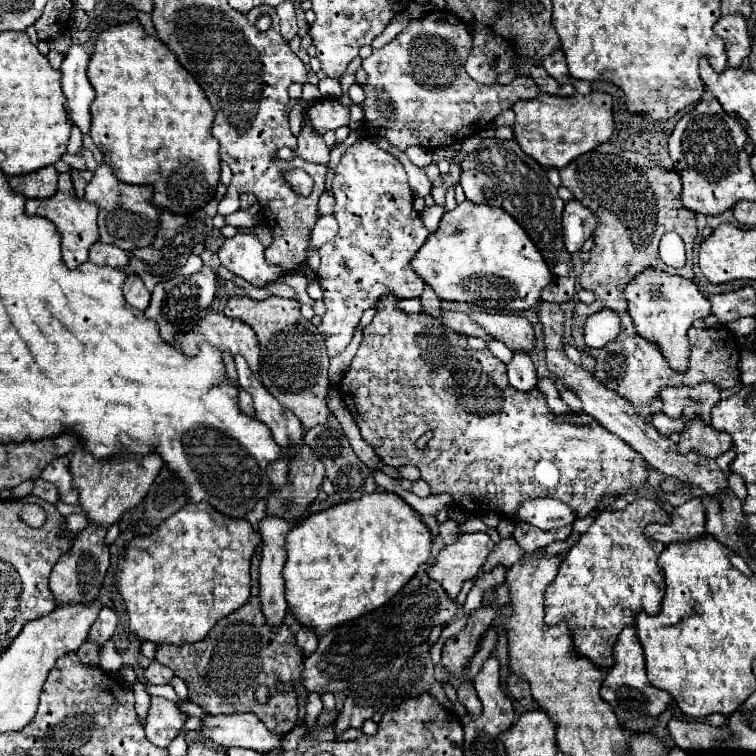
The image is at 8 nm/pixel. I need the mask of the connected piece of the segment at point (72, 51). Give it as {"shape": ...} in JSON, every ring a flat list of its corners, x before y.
{"shape":[[72,45,62,63,62,89,68,101,66,107,70,121,82,131,82,135,90,133,90,103,94,99,94,91,86,75,88,59,90,55,82,45]]}

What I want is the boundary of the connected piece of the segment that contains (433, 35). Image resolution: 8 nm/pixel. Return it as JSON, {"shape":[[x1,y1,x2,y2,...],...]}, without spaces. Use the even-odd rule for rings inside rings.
{"shape":[[432,11,432,13,424,15,422,19,410,21,410,25,394,41,390,41,382,49,374,49,370,57,362,59,362,69,366,71,366,81,362,85,364,95,366,95,366,99,362,103,364,123,366,123,364,135,386,139,390,145,394,145,400,151,406,151,406,147,412,147,412,145,424,147,426,151,434,151,442,145,452,145,456,141,476,135,488,123,492,123,498,113,502,113,504,109,510,109,516,101,534,99,540,95,536,83,524,75,516,77,508,85,476,83,474,79,470,79,470,75,466,75,466,69,464,69,470,49,472,49,472,33,468,31,466,23,462,23,458,17,454,17,452,13,446,13,446,11],[378,89,388,91,394,99,396,111,394,111,392,119,384,119,382,113,378,111,376,103,372,103,374,93]]}

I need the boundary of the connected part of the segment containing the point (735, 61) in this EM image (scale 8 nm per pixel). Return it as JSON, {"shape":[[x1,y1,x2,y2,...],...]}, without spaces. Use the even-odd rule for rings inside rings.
{"shape":[[742,15,720,17,714,25,714,33,726,43,728,67,740,67,742,61,750,55,750,39,746,31,746,19]]}

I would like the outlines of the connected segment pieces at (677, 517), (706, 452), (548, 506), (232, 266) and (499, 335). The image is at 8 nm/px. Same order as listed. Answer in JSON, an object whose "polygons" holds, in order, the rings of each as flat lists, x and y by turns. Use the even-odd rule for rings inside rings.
{"polygons":[[[694,497,688,503,674,509,672,521,668,525,652,523,650,527,646,527,646,537,660,541,664,545,686,543,706,533,704,523,706,523,706,511,704,511,702,499]],[[702,419,690,421,690,427,684,429,684,433,680,435,680,443,678,443,680,453,686,455,694,451,708,459,716,459,718,455,726,453,730,447,732,447,730,435,724,431,712,429]],[[530,499,520,503,516,521,550,531,556,527,572,525,576,521,576,511,558,499]],[[236,235,226,239,218,249,218,257,230,273,246,279,258,289,270,283,278,283,284,275,280,267,266,263,264,245,254,235]],[[470,313,470,317,482,325,494,339,502,341,512,351,532,351,534,349,534,327,528,319,520,315,506,313]]]}

